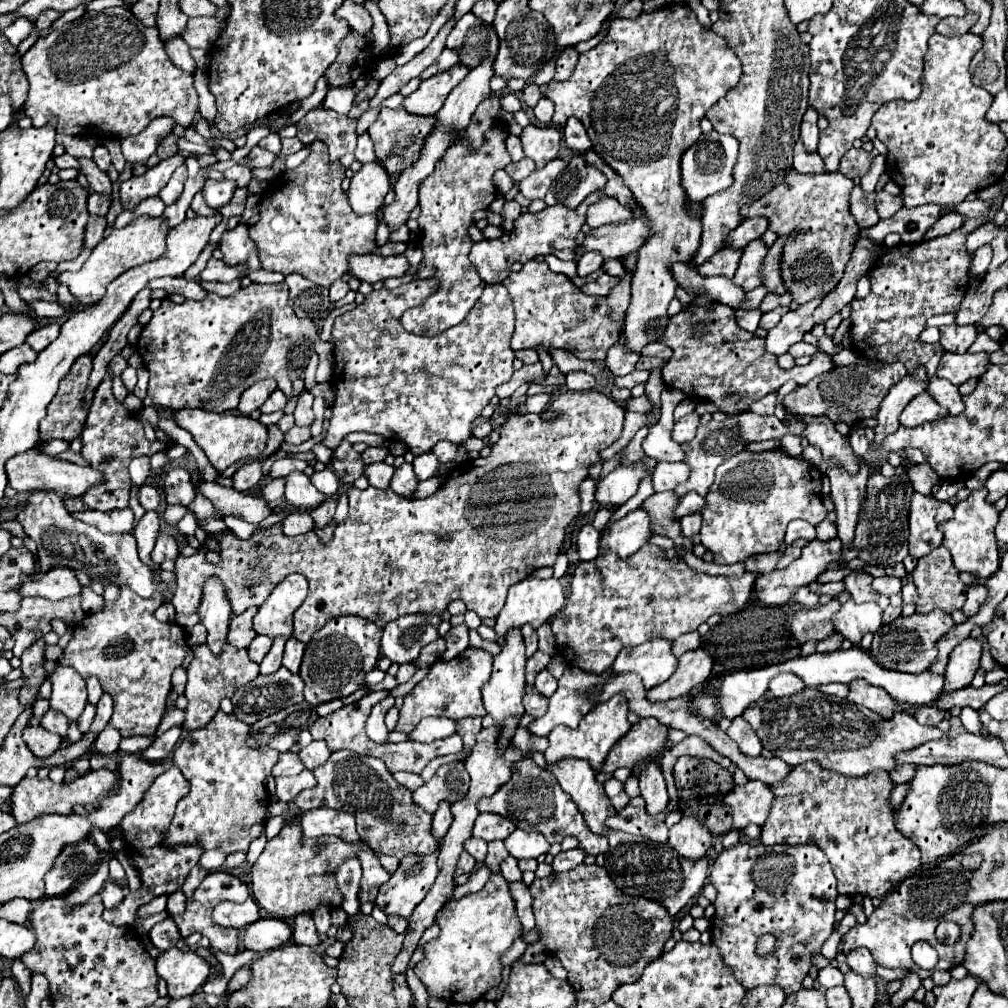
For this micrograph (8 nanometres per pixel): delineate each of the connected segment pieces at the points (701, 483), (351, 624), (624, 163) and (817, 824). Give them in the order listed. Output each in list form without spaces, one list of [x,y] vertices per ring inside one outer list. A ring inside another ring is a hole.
[[[741,412],[739,416],[729,416],[727,420],[723,422],[715,422],[711,420],[709,424],[701,424],[697,428],[697,436],[687,442],[687,444],[681,444],[683,452],[685,452],[685,464],[691,468],[691,476],[685,484],[679,484],[673,492],[677,496],[683,496],[687,492],[697,492],[699,496],[705,496],[713,484],[713,478],[715,478],[715,468],[735,456],[737,452],[745,450],[745,446],[749,442],[759,442],[759,440],[779,440],[781,436],[785,436],[787,432],[793,432],[793,434],[801,434],[801,430],[805,428],[803,422],[799,422],[797,416],[789,416],[789,426],[781,424],[781,420],[777,420],[775,416],[759,416],[759,414],[753,414],[753,412]]]
[[[339,616],[329,620],[311,642],[305,646],[299,676],[305,682],[305,700],[313,706],[329,702],[333,698],[351,696],[365,684],[367,670],[371,672],[379,660],[381,628],[359,616]]]
[[[669,2],[651,14],[641,12],[635,20],[617,18],[609,28],[607,38],[593,50],[579,56],[577,68],[569,80],[551,80],[547,84],[545,98],[555,104],[551,120],[553,126],[565,126],[569,116],[579,118],[593,142],[593,150],[615,172],[619,172],[623,182],[631,188],[635,200],[639,200],[643,216],[651,220],[651,236],[647,236],[643,248],[637,250],[637,268],[631,282],[633,296],[625,318],[625,348],[629,350],[641,352],[641,348],[649,342],[657,342],[667,328],[667,308],[679,286],[671,276],[671,264],[675,264],[675,260],[687,260],[687,264],[691,264],[691,256],[695,256],[695,248],[699,248],[701,240],[701,220],[691,216],[687,210],[687,194],[681,188],[679,160],[681,154],[699,140],[699,122],[705,112],[719,98],[723,98],[739,82],[739,78],[741,62],[735,52],[727,48],[727,42],[721,36],[715,36],[715,32],[703,28],[687,2]],[[645,72],[653,74],[653,80],[647,80]]]
[[[805,762],[801,766],[795,766],[785,780],[781,780],[771,788],[773,788],[775,800],[771,804],[767,822],[761,826],[761,842],[765,846],[817,844],[827,854],[833,866],[839,894],[845,894],[845,896],[861,894],[871,898],[877,898],[877,896],[885,898],[895,886],[899,886],[907,876],[913,876],[921,866],[919,848],[901,832],[897,832],[895,818],[893,818],[895,812],[893,808],[887,806],[887,798],[893,790],[893,782],[887,772],[875,770],[861,778],[847,778],[839,772],[825,770],[815,762]]]

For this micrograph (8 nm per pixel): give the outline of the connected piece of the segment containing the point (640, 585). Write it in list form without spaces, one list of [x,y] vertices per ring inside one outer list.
[[[645,544],[643,548],[639,548],[639,552],[631,554],[625,560],[617,558],[615,554],[607,554],[591,562],[579,562],[571,578],[571,592],[567,596],[565,608],[551,620],[551,628],[557,640],[557,652],[571,666],[601,674],[615,662],[615,656],[623,648],[635,648],[647,640],[653,640],[655,636],[677,640],[681,634],[697,630],[713,614],[729,616],[739,612],[753,592],[755,578],[755,572],[745,572],[741,578],[709,576],[689,568],[683,560],[667,558],[665,552],[653,544]]]

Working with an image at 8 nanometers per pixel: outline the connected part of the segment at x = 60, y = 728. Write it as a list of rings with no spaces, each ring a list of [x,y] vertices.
[[[47,710],[47,714],[41,718],[41,726],[61,738],[67,738],[67,718],[61,714],[61,712],[55,712],[55,710]]]

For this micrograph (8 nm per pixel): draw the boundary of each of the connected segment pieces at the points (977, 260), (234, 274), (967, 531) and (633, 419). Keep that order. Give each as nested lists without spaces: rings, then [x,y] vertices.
[[[985,244],[983,248],[979,248],[973,256],[973,264],[971,264],[971,272],[973,276],[981,276],[987,272],[987,266],[991,264],[991,258],[993,258],[993,250],[989,244]]]
[[[209,258],[207,268],[199,274],[203,280],[217,280],[217,282],[233,282],[247,274],[247,264],[239,266],[227,266],[223,260]]]
[[[987,488],[975,490],[969,494],[969,498],[961,500],[955,506],[955,516],[939,526],[943,532],[943,546],[951,552],[953,564],[959,572],[969,572],[981,580],[987,580],[993,576],[999,568],[999,548],[995,540],[995,526],[999,520],[999,510],[985,500]]]
[[[627,412],[627,416],[625,416],[625,428],[623,428],[621,438],[615,440],[609,448],[605,448],[605,450],[601,452],[601,460],[609,460],[609,458],[613,458],[617,452],[621,452],[621,450],[633,440],[635,432],[637,432],[639,428],[643,428],[643,426],[649,426],[649,424],[651,424],[651,420],[649,420],[647,414]]]

